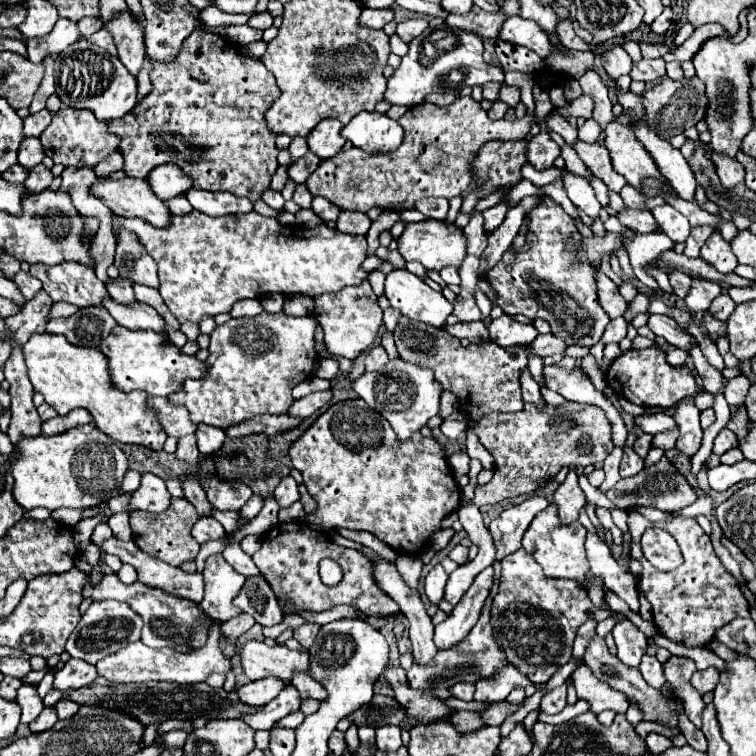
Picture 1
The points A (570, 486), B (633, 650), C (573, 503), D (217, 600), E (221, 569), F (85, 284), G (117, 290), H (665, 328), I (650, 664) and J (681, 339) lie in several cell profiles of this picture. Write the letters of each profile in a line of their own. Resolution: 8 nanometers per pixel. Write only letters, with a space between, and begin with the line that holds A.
A C
B
D E
F
G
H J
I

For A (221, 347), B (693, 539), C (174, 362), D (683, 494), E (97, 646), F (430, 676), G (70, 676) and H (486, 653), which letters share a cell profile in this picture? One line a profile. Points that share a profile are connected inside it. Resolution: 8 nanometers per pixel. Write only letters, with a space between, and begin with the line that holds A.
A
B
C
D
E
F H
G

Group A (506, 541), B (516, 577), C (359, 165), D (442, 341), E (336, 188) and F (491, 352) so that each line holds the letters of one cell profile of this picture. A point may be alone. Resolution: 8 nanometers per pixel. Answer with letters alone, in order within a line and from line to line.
A
B
C E
D F

